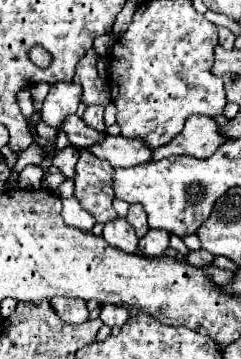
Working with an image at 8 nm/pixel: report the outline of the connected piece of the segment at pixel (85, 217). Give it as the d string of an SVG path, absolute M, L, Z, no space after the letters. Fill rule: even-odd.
M75 196L63 200L61 216L63 216L65 224L69 224L73 228L79 228L79 230L91 230L95 226L95 218L85 208L81 208L81 204Z

